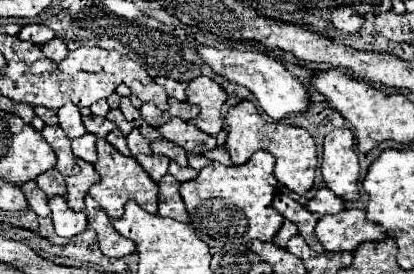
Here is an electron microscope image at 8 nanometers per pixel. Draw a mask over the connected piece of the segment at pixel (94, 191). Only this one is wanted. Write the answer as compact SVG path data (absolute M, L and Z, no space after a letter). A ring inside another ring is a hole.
M98 138L98 162L94 164L96 172L102 176L102 180L90 188L92 198L106 210L106 214L112 220L118 220L124 214L124 204L128 200L138 202L146 212L156 214L158 212L158 184L148 178L148 174L142 170L142 166L128 156L122 156L112 144L108 144L104 138Z

